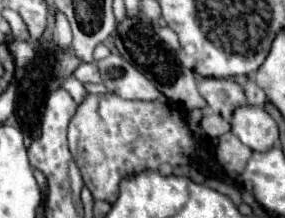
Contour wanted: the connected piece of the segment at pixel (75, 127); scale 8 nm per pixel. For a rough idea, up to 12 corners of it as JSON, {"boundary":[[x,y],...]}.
{"boundary":[[87,94],[69,150],[95,200],[159,164],[207,160],[185,112]]}

